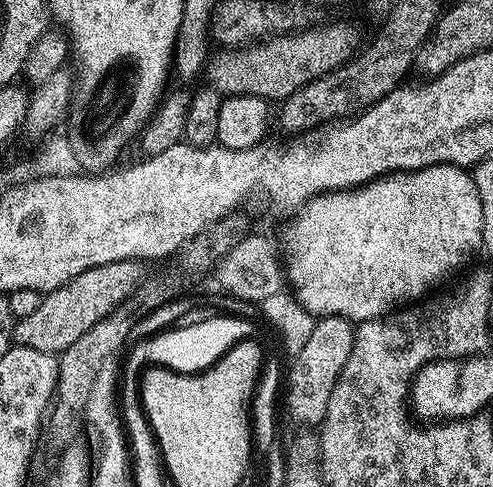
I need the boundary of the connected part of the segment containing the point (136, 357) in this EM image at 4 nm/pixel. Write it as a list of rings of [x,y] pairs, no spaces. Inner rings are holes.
[[[209,315],[197,324],[177,325],[175,329],[163,331],[153,337],[139,342],[131,351],[125,371],[121,373],[122,382],[140,382],[143,372],[148,367],[172,369],[176,373],[198,373],[208,369],[212,363],[219,361],[236,343],[250,340],[255,327],[247,319],[229,315]]]

